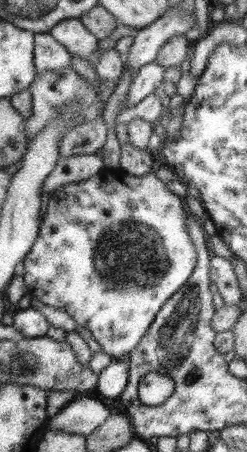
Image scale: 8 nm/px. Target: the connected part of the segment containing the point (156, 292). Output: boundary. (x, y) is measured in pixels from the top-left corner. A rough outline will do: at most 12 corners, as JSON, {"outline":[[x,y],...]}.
{"outline":[[50,193],[26,292],[128,359],[197,254],[183,198]]}

